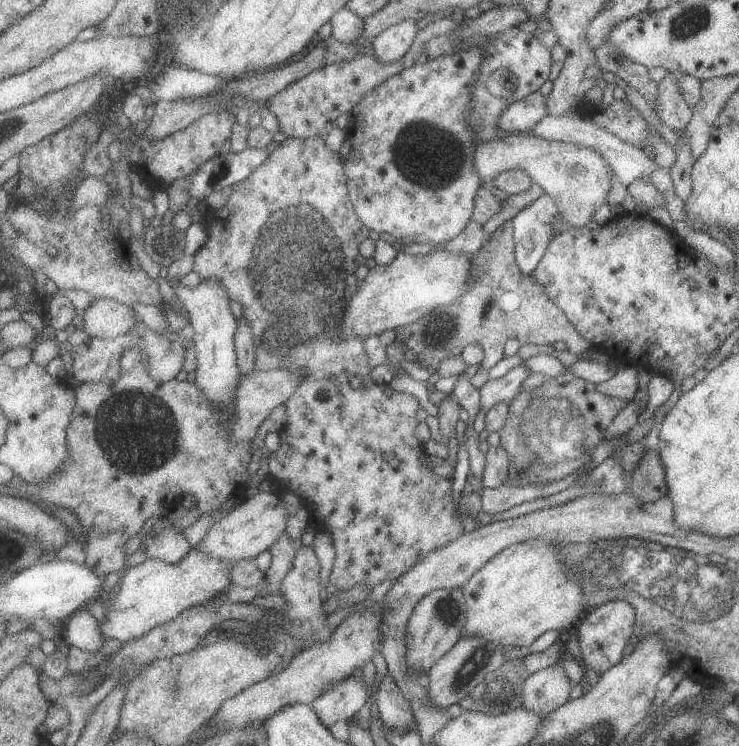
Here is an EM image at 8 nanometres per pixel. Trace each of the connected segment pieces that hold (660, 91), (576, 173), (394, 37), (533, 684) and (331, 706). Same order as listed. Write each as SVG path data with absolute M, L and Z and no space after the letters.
M667 72L657 83L657 98L652 109L657 120L671 130L681 130L692 117L692 110L677 90L677 80L683 75L683 72Z
M515 132L513 134L505 134L501 139L497 138L487 142L479 142L477 152L475 153L475 168L477 168L483 183L491 182L492 184L494 184L495 178L501 172L515 169L521 170L523 174L530 177L532 183L537 184L554 200L558 214L561 214L561 218L563 218L563 222L565 222L568 228L585 227L587 220L592 219L598 211L598 207L603 204L612 190L612 185L616 182L609 164L607 164L601 154L597 154L597 150L573 143L550 141L532 135L530 132Z
M413 19L393 25L374 39L371 51L383 64L396 63L409 52L419 30L417 20Z
M561 662L536 670L524 681L520 708L547 717L568 701L572 687Z
M361 674L360 677L349 676L332 688L328 688L312 706L321 720L331 728L334 722L353 718L365 706L367 697L369 697L367 684Z

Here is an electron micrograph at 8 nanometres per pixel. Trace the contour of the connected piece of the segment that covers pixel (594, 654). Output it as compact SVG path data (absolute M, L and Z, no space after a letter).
M624 599L607 600L605 603L593 605L576 621L573 630L579 644L582 667L598 674L609 670L623 658L623 646L627 644L633 632L635 610Z

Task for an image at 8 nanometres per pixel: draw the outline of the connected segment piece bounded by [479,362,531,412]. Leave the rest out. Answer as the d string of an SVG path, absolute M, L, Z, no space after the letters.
M523 362L516 365L499 379L488 379L480 388L479 394L482 396L480 408L487 412L499 402L512 402L518 396L521 382L529 376L531 372L523 368Z

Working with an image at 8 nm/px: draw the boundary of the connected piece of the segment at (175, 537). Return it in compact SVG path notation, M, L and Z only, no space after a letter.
M174 524L165 527L162 530L156 530L155 536L147 533L145 539L145 553L148 557L159 558L163 562L169 564L177 564L183 558L187 558L187 554L191 552L191 542L185 538L182 530Z

